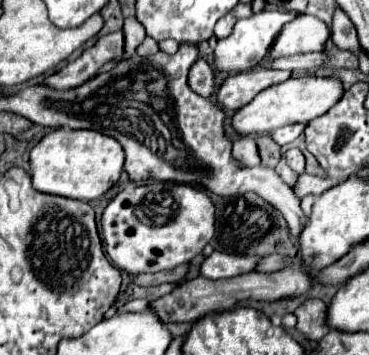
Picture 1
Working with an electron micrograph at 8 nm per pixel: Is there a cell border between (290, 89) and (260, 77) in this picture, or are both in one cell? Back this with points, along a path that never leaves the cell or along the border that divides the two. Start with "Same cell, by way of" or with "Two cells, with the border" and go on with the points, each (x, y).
Two cells, with the border (236, 111), (252, 102), (257, 97), (257, 94), (260, 94), (263, 90), (285, 82), (293, 74)

